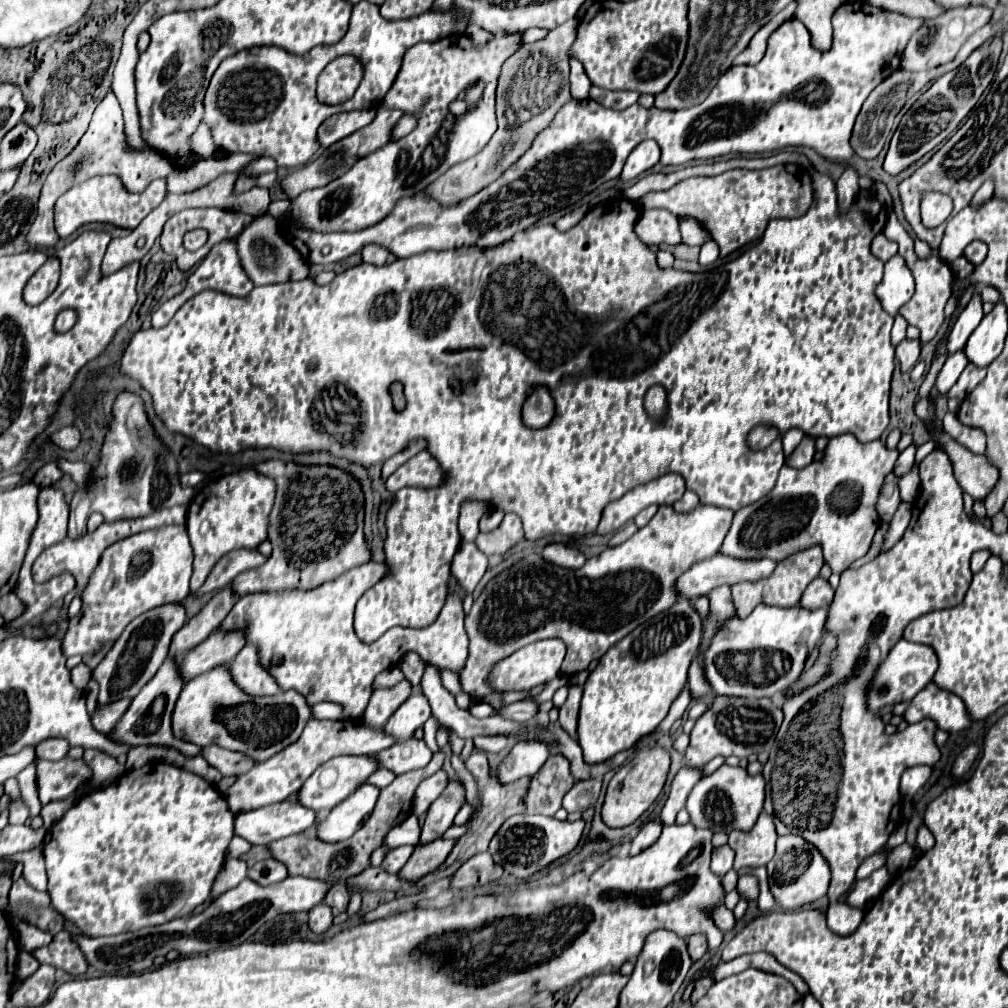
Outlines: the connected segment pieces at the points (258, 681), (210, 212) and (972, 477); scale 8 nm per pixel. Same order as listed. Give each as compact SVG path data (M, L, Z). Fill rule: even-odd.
M246 644L238 656L228 664L228 672L234 682L238 682L238 688L242 686L246 694L250 696L274 696L280 692L280 686L276 680L260 666L256 648Z
M190 208L190 210L182 210L182 212L174 214L174 216L166 222L160 242L162 242L164 252L174 254L176 264L178 264L180 270L190 270L194 264L198 264L198 262L212 250L212 246L220 244L222 240L232 240L232 238L236 238L236 236L240 234L240 230L244 230L250 222L254 222L254 218L256 218L256 216L250 216L250 214L244 214L244 212L220 210L220 208ZM194 228L206 228L208 234L210 234L210 238L208 238L208 242L206 242L200 250L196 250L196 252L186 252L186 250L182 248L182 238L184 238L184 234L186 234L188 230L194 230Z
M942 436L944 452L950 456L954 466L954 476L962 492L970 494L974 500L984 500L986 494L998 480L998 468L986 460L986 456L976 456L962 444L954 442L950 436Z

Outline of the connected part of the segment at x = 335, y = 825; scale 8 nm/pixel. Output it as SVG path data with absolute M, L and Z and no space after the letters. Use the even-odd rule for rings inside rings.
M362 784L354 794L334 806L316 826L316 836L328 842L340 842L350 838L362 822L370 816L378 800L378 786Z

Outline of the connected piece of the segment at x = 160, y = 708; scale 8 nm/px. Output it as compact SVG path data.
M166 660L166 664L162 664L162 668L158 670L158 676L154 676L154 680L150 680L150 684L146 684L138 696L132 698L130 708L122 714L122 720L118 720L116 730L112 732L112 740L114 742L124 742L124 744L132 744L132 746L170 746L180 750L186 756L196 756L202 752L200 746L196 744L188 744L182 740L176 740L172 736L172 728L170 728L170 716L176 704L176 698L182 690L184 682L178 676L178 666L172 660Z

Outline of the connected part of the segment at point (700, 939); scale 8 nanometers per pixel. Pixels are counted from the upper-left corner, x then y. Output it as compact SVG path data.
M694 934L688 938L688 952L690 952L690 958L696 962L700 960L704 954L706 954L706 938L702 934Z

